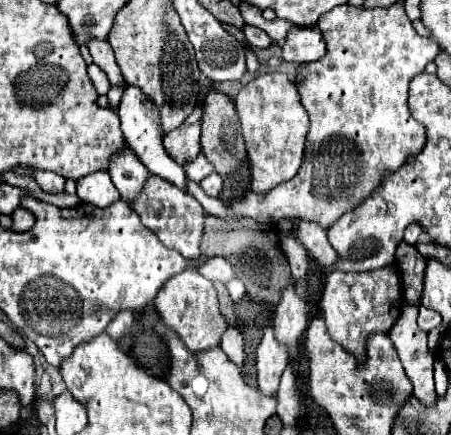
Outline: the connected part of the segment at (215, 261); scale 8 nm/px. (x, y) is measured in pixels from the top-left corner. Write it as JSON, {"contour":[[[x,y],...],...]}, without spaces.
{"contour":[[[215,256],[215,258],[209,258],[201,268],[199,268],[199,274],[203,274],[205,278],[213,280],[213,282],[231,282],[235,278],[235,270],[233,266],[221,258],[221,256]]]}

